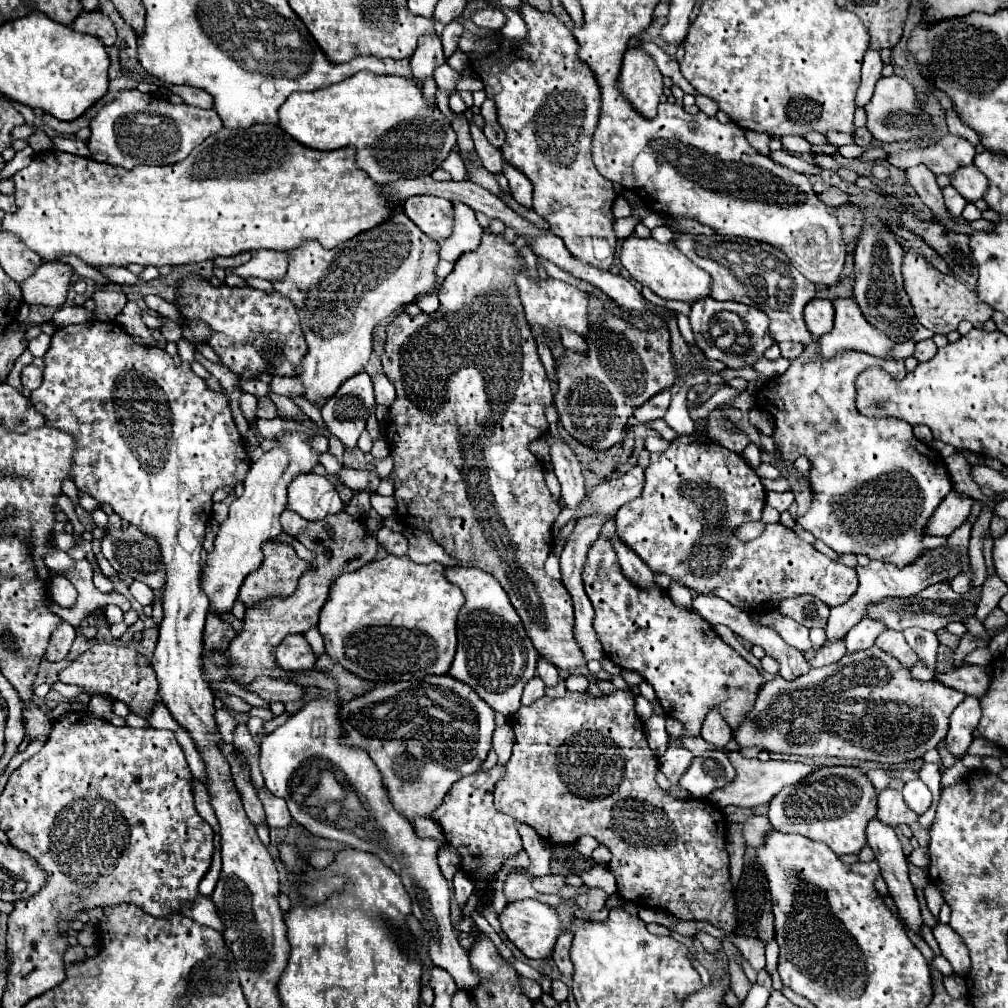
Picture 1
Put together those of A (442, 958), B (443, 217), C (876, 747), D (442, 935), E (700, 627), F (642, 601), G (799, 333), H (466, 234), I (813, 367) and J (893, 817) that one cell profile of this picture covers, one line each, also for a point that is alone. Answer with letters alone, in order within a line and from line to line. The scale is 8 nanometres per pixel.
A D
B
C
E F
G
H
I
J

